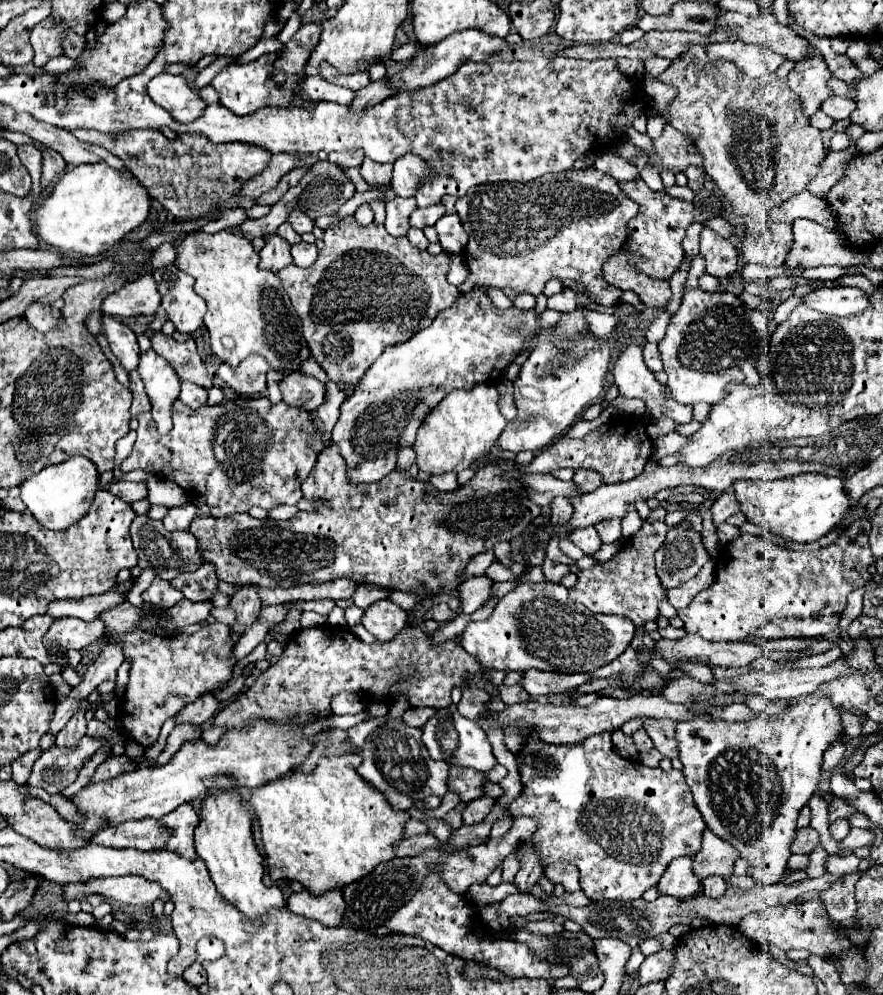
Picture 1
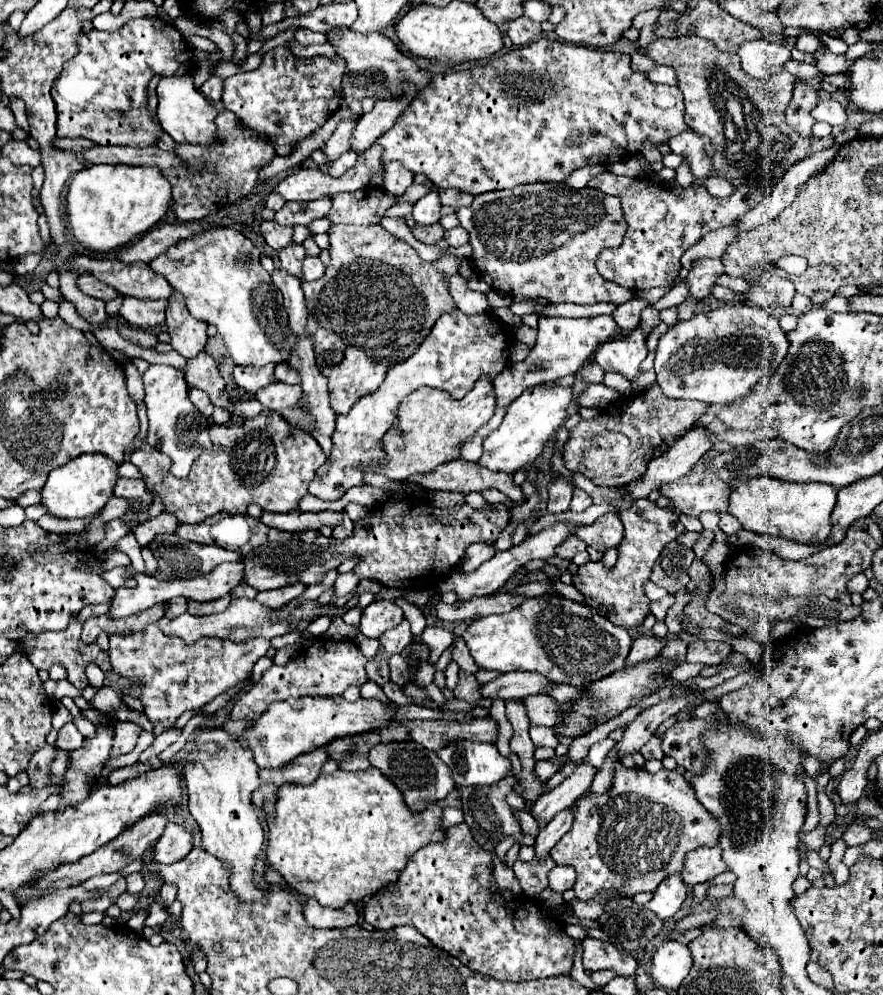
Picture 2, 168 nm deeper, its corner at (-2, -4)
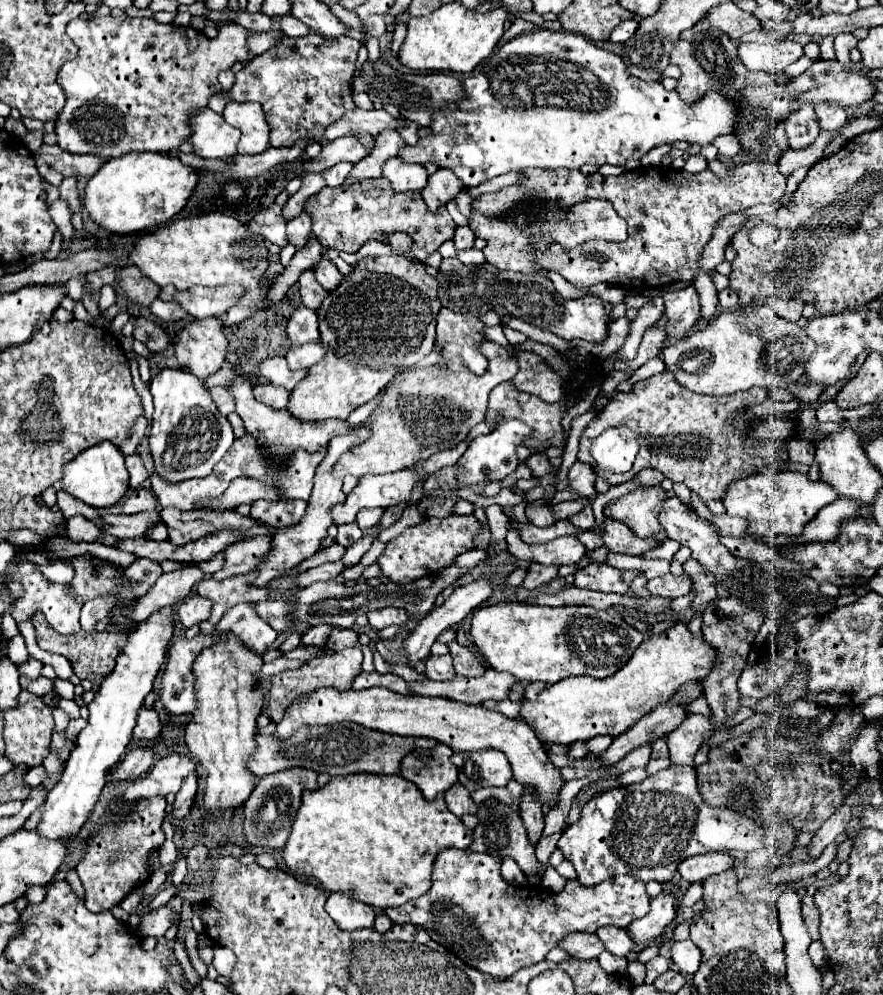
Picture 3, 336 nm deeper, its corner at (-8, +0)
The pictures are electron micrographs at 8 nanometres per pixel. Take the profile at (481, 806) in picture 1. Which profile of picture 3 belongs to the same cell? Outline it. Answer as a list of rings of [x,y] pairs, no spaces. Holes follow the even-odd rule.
[[[442,850],[436,856],[434,872],[432,872],[432,888],[416,898],[406,902],[404,906],[386,910],[386,916],[396,924],[416,924],[426,928],[434,942],[446,946],[452,954],[458,954],[462,962],[474,966],[476,970],[496,976],[508,978],[524,966],[532,966],[542,962],[546,954],[570,932],[596,932],[600,926],[618,926],[626,928],[632,920],[648,914],[650,898],[646,894],[646,886],[642,880],[634,876],[618,876],[598,886],[582,886],[578,880],[568,880],[560,894],[548,892],[544,888],[530,886],[510,886],[500,876],[500,860],[490,854],[478,854],[472,850]]]

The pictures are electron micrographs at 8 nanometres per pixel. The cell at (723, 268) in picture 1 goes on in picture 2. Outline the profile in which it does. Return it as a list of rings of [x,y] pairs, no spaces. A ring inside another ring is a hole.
[[[710,258],[694,260],[692,270],[688,272],[686,278],[690,286],[690,296],[694,296],[696,300],[704,300],[706,296],[710,296],[712,286],[722,274],[724,274],[724,266],[720,260],[710,260]]]

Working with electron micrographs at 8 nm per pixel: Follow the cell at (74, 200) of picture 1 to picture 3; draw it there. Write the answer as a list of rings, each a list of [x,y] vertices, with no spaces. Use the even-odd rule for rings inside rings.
[[[128,152],[104,162],[104,166],[86,184],[86,210],[92,220],[120,234],[148,230],[176,216],[192,196],[202,172],[186,166],[168,152]]]

